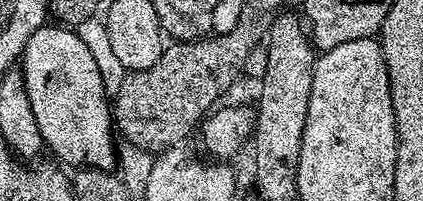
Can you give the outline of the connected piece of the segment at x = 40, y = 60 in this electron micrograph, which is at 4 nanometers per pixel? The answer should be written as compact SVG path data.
M47 25L36 29L22 50L20 70L28 89L28 101L32 101L32 113L36 113L36 125L40 125L42 142L48 151L56 158L63 159L58 160L63 164L78 163L74 165L85 165L100 171L111 170L116 163L112 103L102 84L100 69L96 69L96 60L92 58L92 53L88 53L88 45L80 41L77 30L62 25Z

